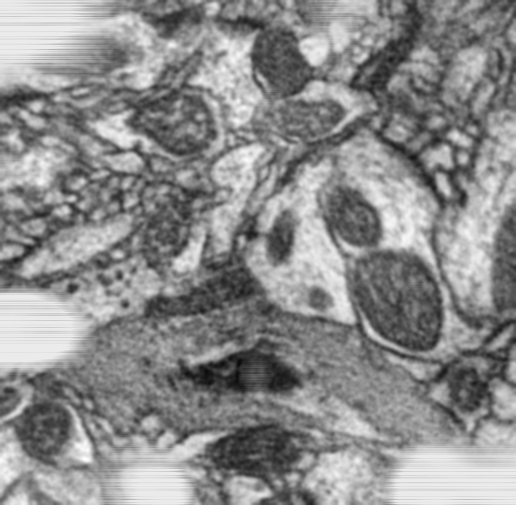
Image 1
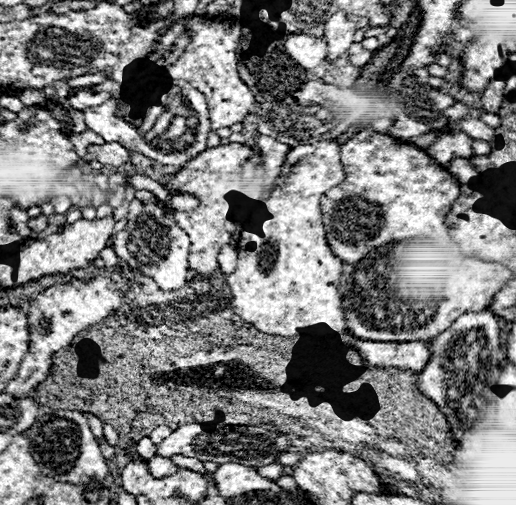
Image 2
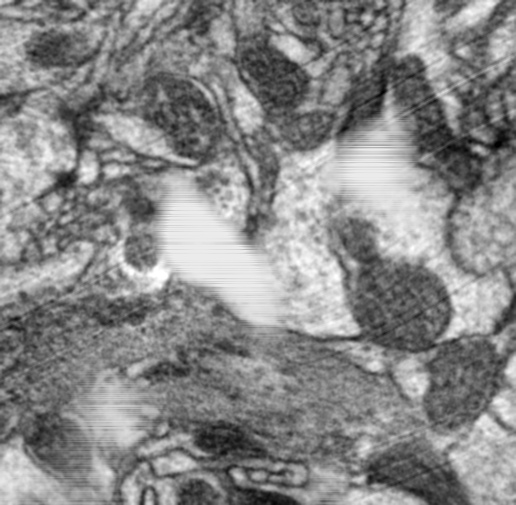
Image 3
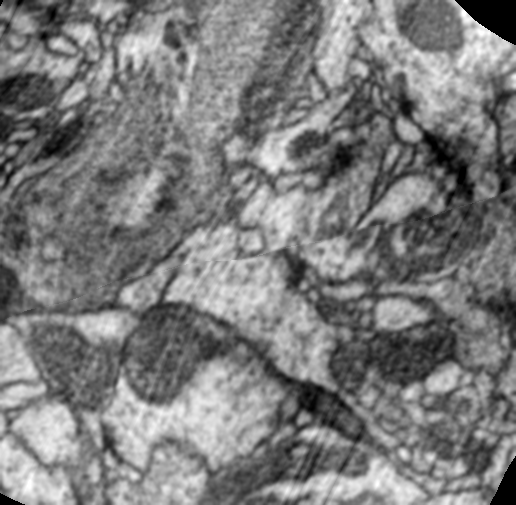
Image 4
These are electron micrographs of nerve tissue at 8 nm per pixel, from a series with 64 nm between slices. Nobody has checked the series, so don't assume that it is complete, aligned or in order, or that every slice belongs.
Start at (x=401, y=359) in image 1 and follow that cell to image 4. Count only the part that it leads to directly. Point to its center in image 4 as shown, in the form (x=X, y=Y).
(x=141, y=293)

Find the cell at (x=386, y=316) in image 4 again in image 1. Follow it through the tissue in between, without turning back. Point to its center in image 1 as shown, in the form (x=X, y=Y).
(x=127, y=53)

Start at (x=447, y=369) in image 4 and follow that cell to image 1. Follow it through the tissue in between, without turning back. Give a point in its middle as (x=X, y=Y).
(x=316, y=49)

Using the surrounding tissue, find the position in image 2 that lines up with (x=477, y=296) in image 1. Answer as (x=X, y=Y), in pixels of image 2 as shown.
(x=486, y=251)

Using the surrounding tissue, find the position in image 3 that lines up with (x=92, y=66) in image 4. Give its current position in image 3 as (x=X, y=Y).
(x=154, y=464)

